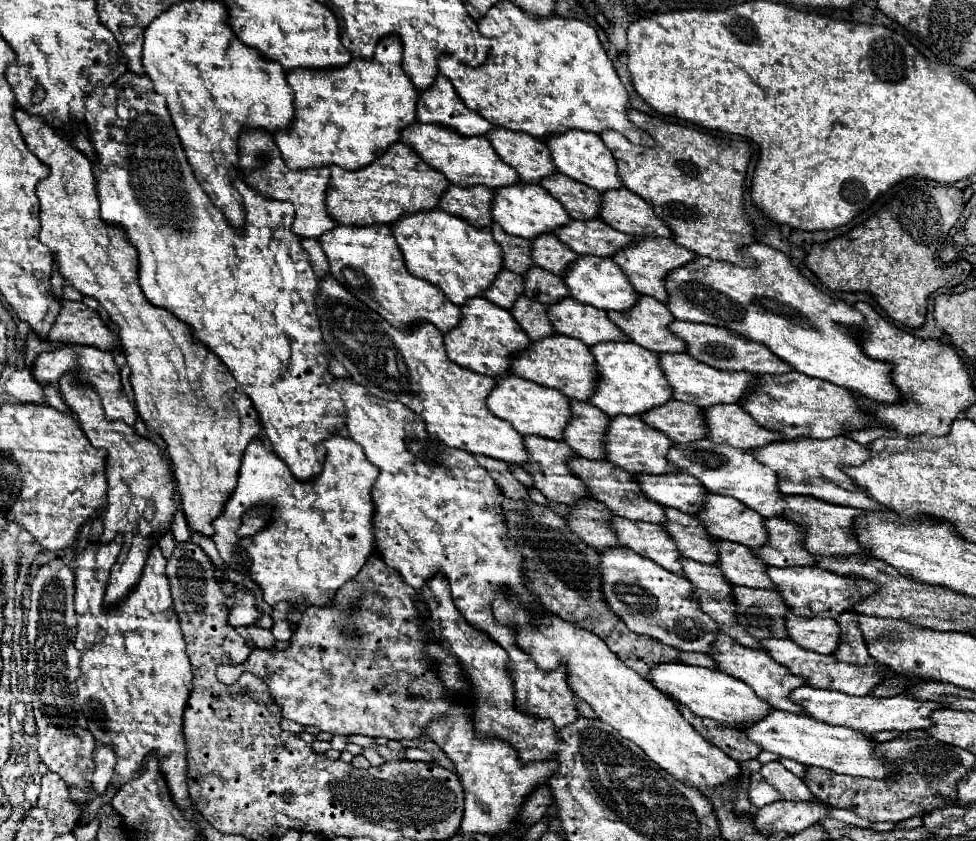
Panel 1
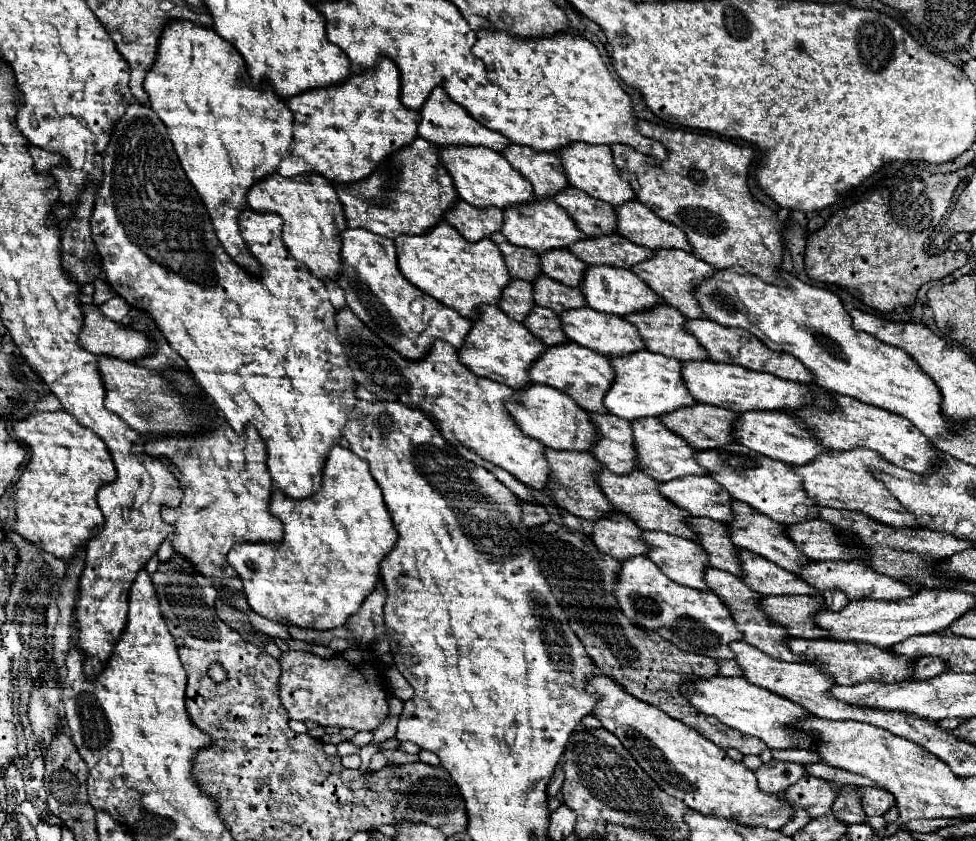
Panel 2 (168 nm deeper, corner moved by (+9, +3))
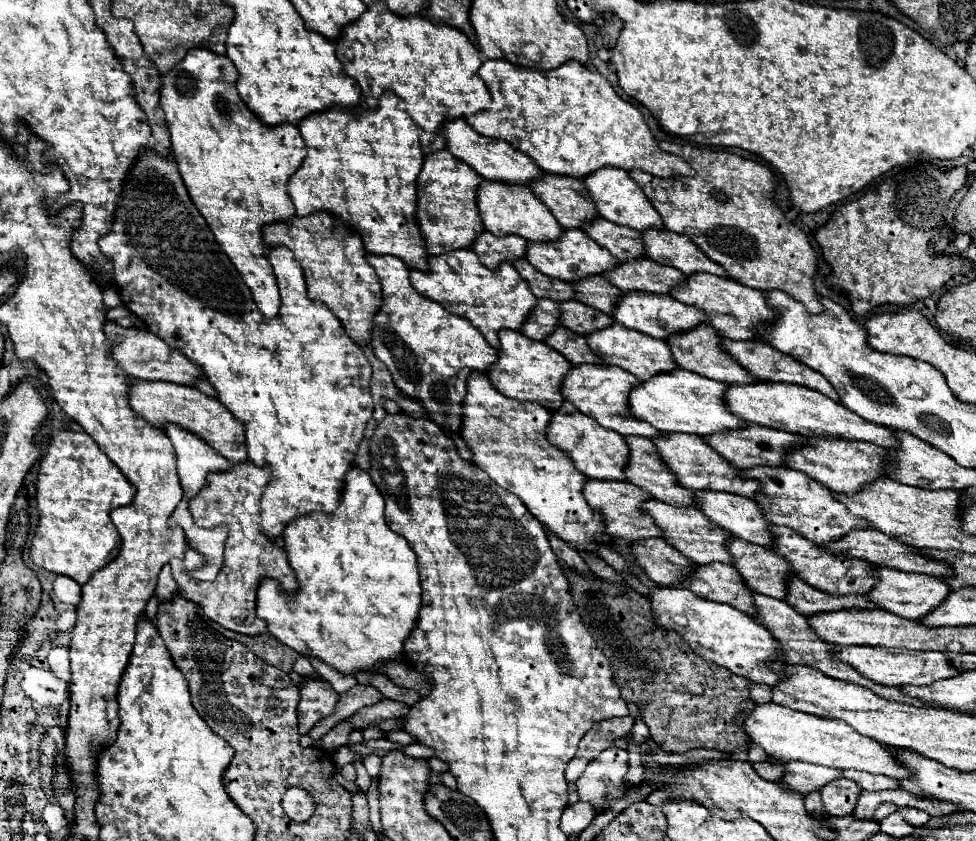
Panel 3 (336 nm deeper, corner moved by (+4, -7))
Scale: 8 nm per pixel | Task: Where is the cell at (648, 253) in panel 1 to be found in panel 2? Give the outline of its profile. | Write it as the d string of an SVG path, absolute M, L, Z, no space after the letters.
M657 249L653 251L653 257L639 261L639 265L633 265L631 271L639 275L651 287L651 291L655 291L667 305L679 309L679 313L683 313L687 319L703 317L701 307L693 297L693 287L713 273L713 267L709 263L693 257L683 249Z

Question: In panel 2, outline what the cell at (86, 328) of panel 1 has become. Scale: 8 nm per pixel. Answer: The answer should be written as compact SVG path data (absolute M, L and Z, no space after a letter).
M85 305L85 325L79 333L81 347L93 355L109 355L123 361L133 361L149 353L149 341L143 333L123 329L123 325L101 315L99 307Z

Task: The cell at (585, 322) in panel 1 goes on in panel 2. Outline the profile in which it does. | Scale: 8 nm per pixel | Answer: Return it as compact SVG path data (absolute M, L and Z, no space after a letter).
M579 307L579 309L569 309L567 313L561 313L559 319L561 319L563 333L571 341L575 341L587 349L593 349L601 355L629 355L629 353L635 353L645 347L639 337L639 331L617 315L593 311L591 307Z

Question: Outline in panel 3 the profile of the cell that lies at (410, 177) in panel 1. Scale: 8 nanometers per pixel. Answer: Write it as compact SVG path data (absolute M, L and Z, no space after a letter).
M442 149L426 155L418 177L418 225L428 245L430 255L442 255L456 249L470 249L476 237L484 231L484 223L476 205L480 175L450 151Z

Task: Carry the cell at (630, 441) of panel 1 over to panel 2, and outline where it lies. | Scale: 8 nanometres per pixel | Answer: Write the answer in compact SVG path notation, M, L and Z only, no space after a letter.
M645 417L643 421L631 421L631 431L633 431L633 447L635 447L635 463L637 469L647 473L649 477L657 481L671 481L677 477L687 477L687 475L705 475L707 471L693 459L695 449L685 443L681 437L671 433L657 417Z

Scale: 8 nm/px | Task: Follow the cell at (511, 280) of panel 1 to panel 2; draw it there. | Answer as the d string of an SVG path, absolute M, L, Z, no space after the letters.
M511 279L501 293L499 309L505 311L511 319L523 321L523 317L531 311L531 307L533 307L531 283L523 279Z

